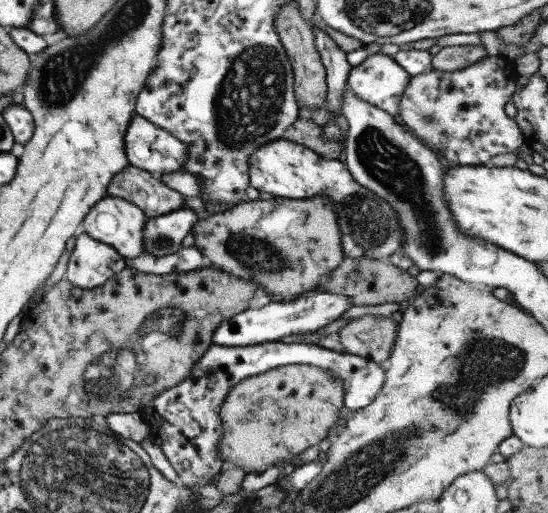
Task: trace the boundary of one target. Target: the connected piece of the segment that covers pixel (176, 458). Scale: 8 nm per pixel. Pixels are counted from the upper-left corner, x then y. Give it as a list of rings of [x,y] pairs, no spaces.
[[[282,341],[263,342],[247,346],[219,346],[212,343],[206,349],[205,354],[198,360],[192,373],[177,386],[169,391],[158,395],[151,402],[139,409],[143,420],[150,426],[148,440],[161,448],[167,460],[171,463],[173,470],[178,474],[178,482],[189,487],[204,486],[208,480],[216,474],[220,474],[222,456],[218,452],[218,444],[222,435],[222,424],[219,409],[223,400],[235,384],[239,384],[244,378],[264,373],[266,370],[277,368],[277,366],[310,364],[318,366],[333,373],[333,376],[343,380],[344,403],[351,411],[365,408],[371,404],[385,383],[385,367],[377,364],[371,359],[363,358],[351,353],[340,353],[314,343],[285,343]]]

